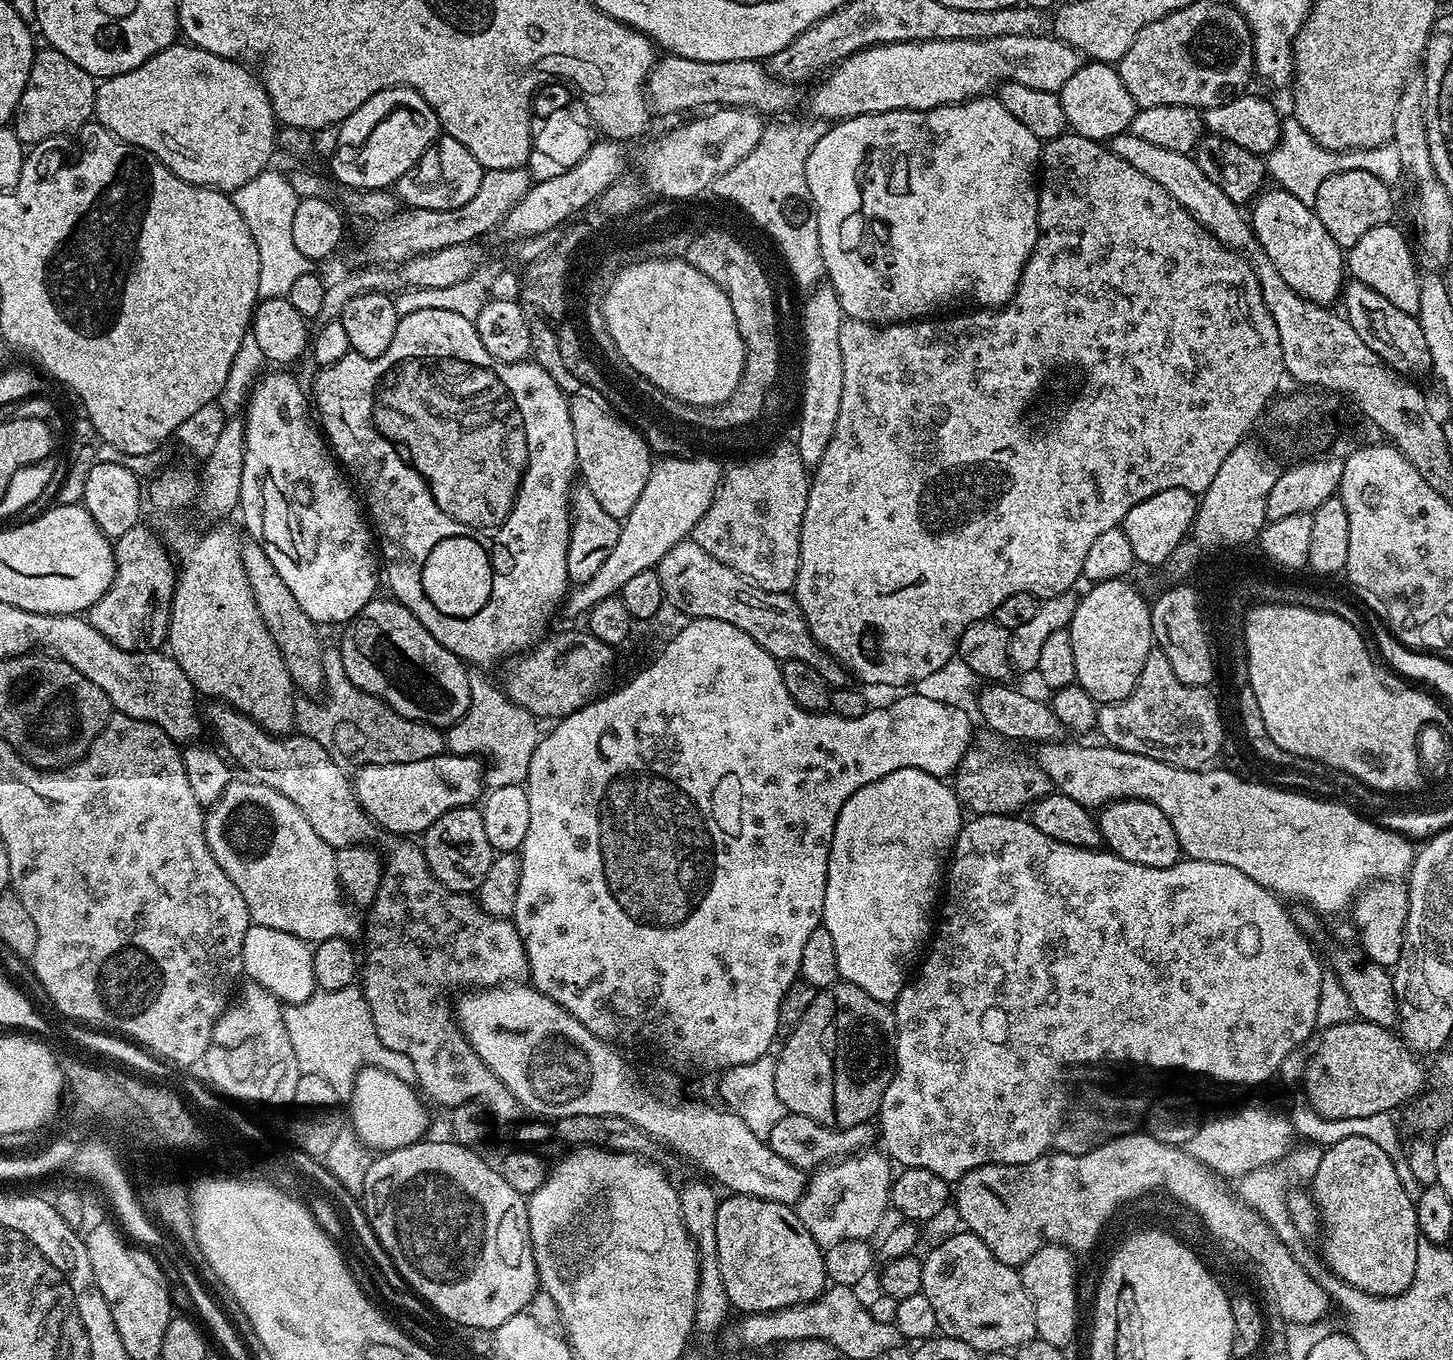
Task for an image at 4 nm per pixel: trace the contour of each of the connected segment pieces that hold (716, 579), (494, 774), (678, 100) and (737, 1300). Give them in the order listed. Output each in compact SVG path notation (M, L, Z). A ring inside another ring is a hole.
M691 538L674 545L654 570L662 582L665 601L669 605L673 604L678 611L685 612L685 617L698 620L718 618L718 622L730 622L730 626L738 626L738 630L742 630L742 634L750 634L750 638L754 638L754 642L758 642L758 646L762 646L762 650L769 652L777 662L785 660L806 662L810 666L814 666L814 670L818 670L818 674L822 674L822 678L826 678L826 682L833 689L843 688L849 683L848 669L839 660L835 660L833 656L825 652L824 647L810 634L808 623L798 606L795 595L787 592L762 590L751 580L735 572L730 566L718 562L718 558L714 558L714 554L706 554L706 550L702 550L702 546L698 546Z
M472 670L470 682L470 706L462 719L446 732L446 748L454 756L478 756L486 761L486 784L489 789L500 786L523 785L528 779L530 758L538 739L537 717L531 716L512 703L499 687L487 680L485 673Z
M671 54L661 55L657 59L650 70L646 85L646 99L651 111L660 116L672 116L675 112L695 113L697 110L711 109L713 106L751 108L752 111L761 114L788 112L800 100L796 92L799 92L797 85L787 84L773 76L758 60L698 62Z
M728 1194L718 1206L716 1223L716 1257L718 1270L722 1270L722 1286L726 1286L726 1298L733 1309L740 1314L754 1312L777 1312L795 1304L805 1304L824 1293L824 1252L821 1245L806 1230L802 1218L790 1204L779 1204L753 1196Z

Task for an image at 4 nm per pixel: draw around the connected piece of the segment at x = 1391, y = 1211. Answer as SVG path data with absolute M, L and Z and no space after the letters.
M1350 1137L1325 1147L1317 1173L1310 1181L1310 1195L1322 1225L1322 1236L1324 1232L1322 1260L1333 1276L1375 1296L1393 1296L1407 1290L1414 1282L1414 1270L1418 1270L1418 1242L1422 1237L1416 1206L1402 1190L1395 1162L1381 1146L1365 1137Z

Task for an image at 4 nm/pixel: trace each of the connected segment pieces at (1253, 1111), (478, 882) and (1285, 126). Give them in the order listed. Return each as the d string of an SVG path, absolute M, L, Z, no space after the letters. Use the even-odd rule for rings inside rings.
M1248 1104L1221 1116L1201 1119L1200 1129L1186 1145L1188 1152L1198 1162L1221 1178L1239 1178L1250 1171L1266 1167L1282 1160L1294 1144L1294 1131L1289 1117L1284 1112L1271 1112L1260 1104Z
M476 806L455 808L434 826L430 826L422 833L422 847L424 857L438 882L455 892L476 894L490 871L490 862L494 858L494 851L483 826L483 814Z
M1288 118L1281 123L1280 141L1270 150L1266 157L1266 172L1276 179L1275 183L1284 191L1294 194L1298 202L1312 205L1318 198L1318 186L1326 182L1326 178L1334 174L1342 174L1342 170L1366 170L1366 174L1374 174L1384 184L1395 185L1396 179L1401 179L1404 167L1395 144L1389 142L1380 148L1359 148L1349 152L1330 150L1310 138L1306 130L1294 118Z

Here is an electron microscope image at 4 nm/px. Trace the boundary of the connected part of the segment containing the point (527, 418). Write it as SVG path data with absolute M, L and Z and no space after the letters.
M448 308L405 311L394 330L390 346L386 346L385 352L378 354L378 358L362 358L362 354L351 351L346 358L321 367L319 371L316 376L316 396L314 392L318 424L335 459L346 472L348 467L349 477L356 476L360 483L359 491L378 537L382 572L388 575L388 584L392 587L391 595L402 606L406 606L406 610L410 610L410 614L414 614L414 618L418 618L418 622L422 622L422 626L426 626L426 630L430 630L430 634L434 634L434 638L442 642L446 650L453 652L465 665L480 670L488 670L491 664L504 659L507 661L539 644L549 635L548 623L555 612L561 611L570 591L566 554L572 529L572 479L575 481L578 476L568 397L556 385L554 378L550 378L550 374L546 374L546 370L542 370L538 363L519 360L517 364L507 364L494 358L494 354L482 346L475 323L469 317L467 320L462 313L451 312Z

